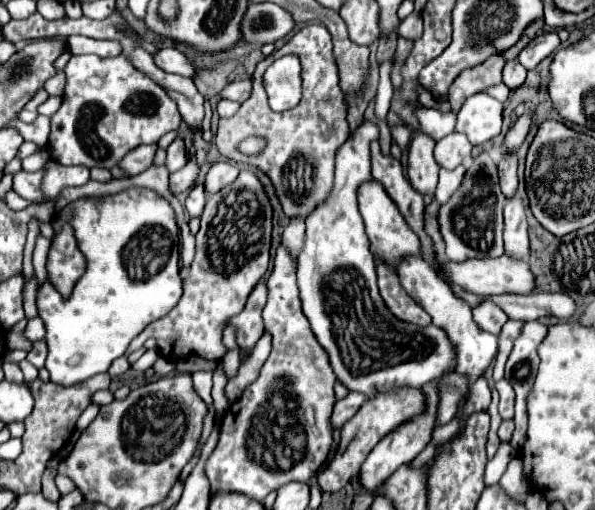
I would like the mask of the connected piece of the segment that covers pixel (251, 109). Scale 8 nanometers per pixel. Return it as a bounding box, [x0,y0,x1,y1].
[215,25,349,219]

